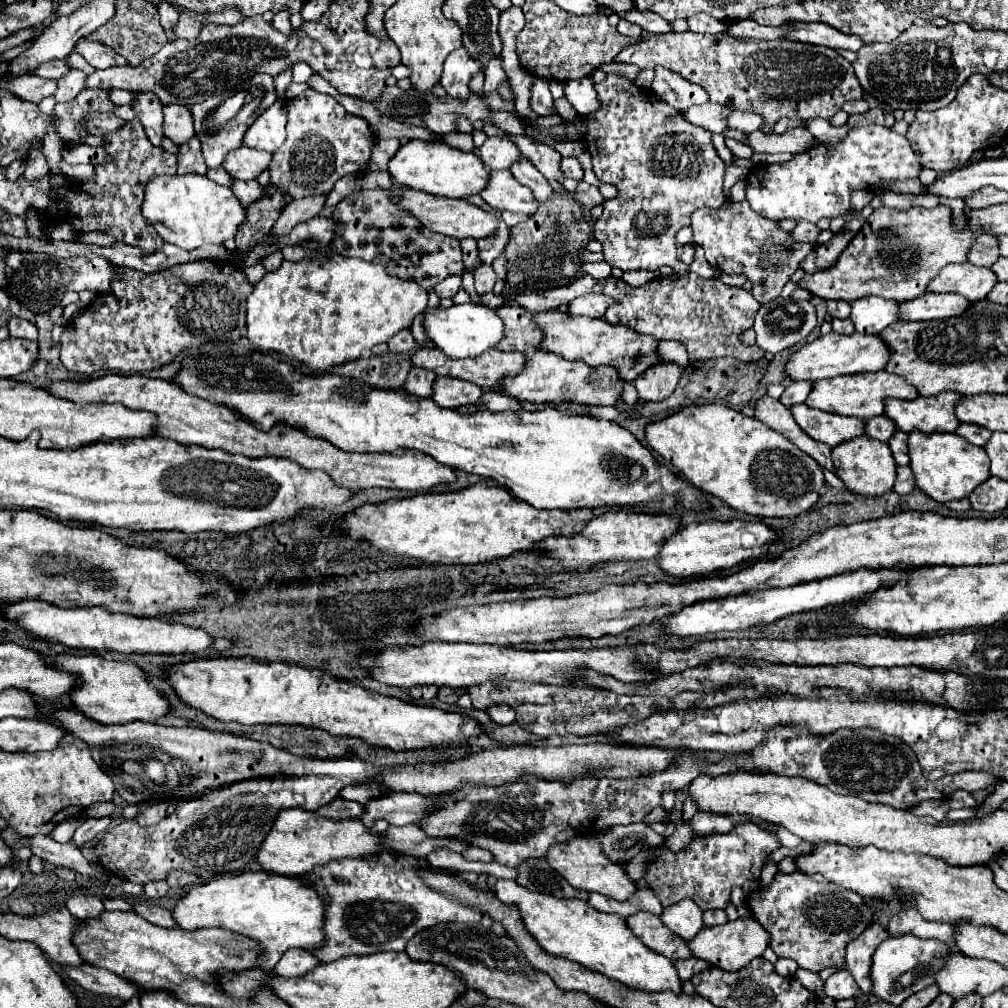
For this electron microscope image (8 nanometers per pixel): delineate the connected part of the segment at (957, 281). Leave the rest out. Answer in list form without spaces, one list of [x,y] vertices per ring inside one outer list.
[[[965,263],[945,267],[927,287],[935,293],[961,293],[971,301],[981,301],[997,283],[997,277],[987,267],[975,267]]]

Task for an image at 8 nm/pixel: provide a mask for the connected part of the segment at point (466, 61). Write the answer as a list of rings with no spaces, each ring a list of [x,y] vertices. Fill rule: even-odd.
[[[457,49],[453,51],[443,67],[443,75],[441,75],[441,85],[443,89],[451,95],[451,97],[467,97],[469,95],[469,79],[473,73],[477,73],[479,69],[483,69],[481,63],[477,63],[475,59],[471,59],[465,49]]]

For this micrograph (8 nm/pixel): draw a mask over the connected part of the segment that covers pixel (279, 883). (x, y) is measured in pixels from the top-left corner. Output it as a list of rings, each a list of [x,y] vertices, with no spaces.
[[[241,873],[233,877],[217,877],[203,885],[193,887],[181,897],[173,909],[173,919],[181,929],[223,927],[255,939],[261,945],[259,967],[273,971],[279,957],[293,947],[313,951],[323,941],[323,905],[321,897],[307,885],[301,885],[297,877],[285,877],[275,873]]]

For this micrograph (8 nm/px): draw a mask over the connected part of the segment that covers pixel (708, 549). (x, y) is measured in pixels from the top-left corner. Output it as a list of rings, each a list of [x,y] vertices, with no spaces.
[[[705,521],[705,523],[691,523],[677,531],[671,539],[663,545],[663,557],[659,567],[675,577],[689,577],[699,575],[707,577],[719,569],[731,569],[743,561],[755,561],[761,555],[763,545],[775,543],[779,539],[777,529],[761,523],[761,521]]]

